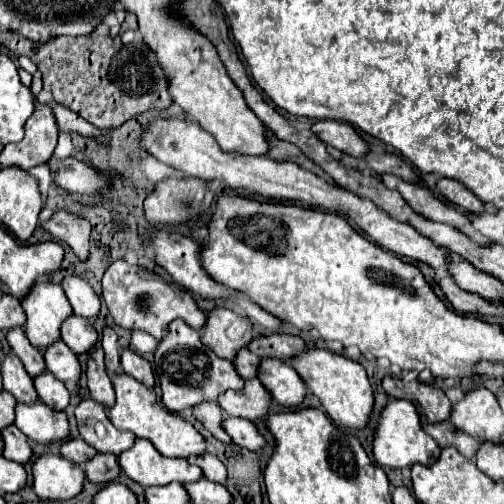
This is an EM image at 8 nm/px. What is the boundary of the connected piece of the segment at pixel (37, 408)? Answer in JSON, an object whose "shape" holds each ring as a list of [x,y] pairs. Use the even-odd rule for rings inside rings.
{"shape":[[[42,400],[34,404],[16,404],[14,424],[34,442],[52,442],[68,438],[68,418],[64,412],[48,408]]]}

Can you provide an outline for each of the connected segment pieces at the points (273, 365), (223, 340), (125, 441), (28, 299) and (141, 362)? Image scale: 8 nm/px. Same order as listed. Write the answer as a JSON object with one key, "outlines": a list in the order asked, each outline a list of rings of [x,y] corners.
{"outlines":[[[[260,360],[260,382],[268,388],[270,396],[282,406],[298,406],[304,400],[306,386],[296,370],[282,360]]],[[[212,308],[206,324],[200,330],[200,338],[208,348],[226,360],[234,360],[238,348],[250,344],[252,322],[226,308]]],[[[82,400],[76,406],[76,422],[78,422],[78,432],[80,436],[92,444],[98,452],[110,452],[110,454],[120,454],[128,450],[136,436],[132,432],[124,432],[112,426],[112,422],[106,416],[106,408],[96,402],[96,400]]],[[[40,278],[32,284],[32,292],[28,292],[20,302],[26,314],[24,332],[32,346],[44,350],[52,342],[60,340],[60,324],[72,314],[62,286]]],[[[122,350],[122,354],[120,354],[120,364],[122,364],[122,370],[126,372],[126,374],[130,374],[130,376],[134,376],[138,382],[142,382],[144,386],[148,386],[148,388],[154,388],[154,374],[152,374],[152,368],[150,368],[150,364],[142,358],[142,356],[138,356],[136,352],[132,352],[132,350]]]]}

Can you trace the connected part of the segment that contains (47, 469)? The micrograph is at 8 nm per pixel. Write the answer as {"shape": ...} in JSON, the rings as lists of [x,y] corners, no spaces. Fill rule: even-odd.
{"shape":[[[42,454],[32,462],[34,492],[40,500],[70,500],[86,480],[80,464],[56,454]]]}

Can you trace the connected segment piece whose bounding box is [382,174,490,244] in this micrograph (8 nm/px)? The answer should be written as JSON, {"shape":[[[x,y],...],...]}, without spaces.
{"shape":[[[384,174],[382,182],[386,188],[396,188],[400,192],[400,196],[410,204],[410,208],[416,210],[418,214],[422,214],[434,222],[444,222],[444,224],[456,226],[478,244],[490,242],[486,236],[482,236],[478,230],[472,228],[470,220],[462,212],[458,212],[454,206],[448,206],[442,200],[438,200],[426,186],[400,180],[398,176],[392,176],[392,174]]]}

